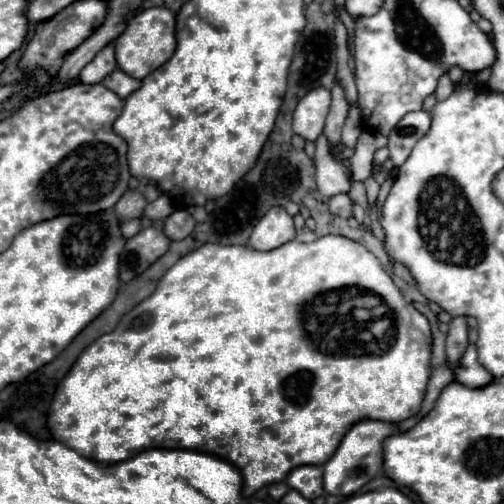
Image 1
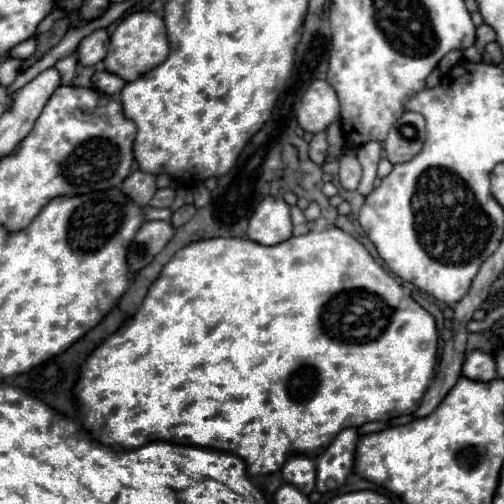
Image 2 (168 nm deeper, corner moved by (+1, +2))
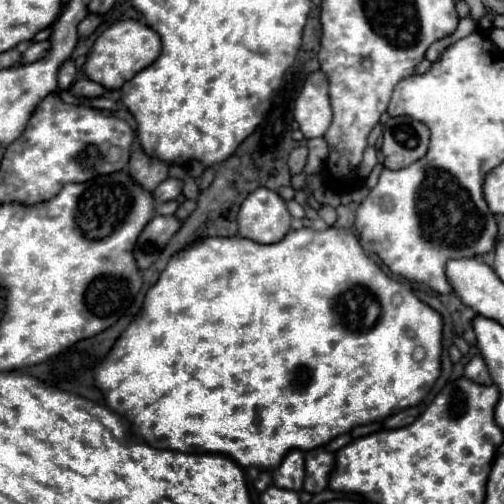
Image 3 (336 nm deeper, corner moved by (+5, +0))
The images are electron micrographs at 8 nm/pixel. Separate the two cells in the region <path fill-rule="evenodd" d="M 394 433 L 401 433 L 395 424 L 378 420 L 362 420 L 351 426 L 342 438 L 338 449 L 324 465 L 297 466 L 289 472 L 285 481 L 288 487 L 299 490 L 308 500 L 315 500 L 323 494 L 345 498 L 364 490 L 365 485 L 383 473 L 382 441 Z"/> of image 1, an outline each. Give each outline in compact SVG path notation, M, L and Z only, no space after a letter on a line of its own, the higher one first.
M362 420L351 426L342 438L338 449L322 465L325 494L345 498L364 490L365 485L383 473L382 441L394 433L401 433L395 424L378 420Z
M313 464L297 466L289 472L285 481L288 487L299 490L308 500L315 500L325 494L323 488L322 465Z

